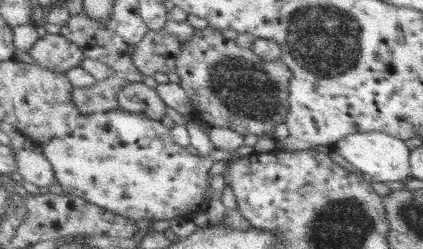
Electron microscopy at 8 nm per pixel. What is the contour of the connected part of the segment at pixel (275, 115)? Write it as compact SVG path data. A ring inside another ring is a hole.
M209 26L206 29L197 29L191 39L183 43L183 54L177 58L176 73L181 77L180 84L189 92L196 105L196 110L202 119L211 127L227 127L243 136L274 134L275 127L287 123L291 111L292 80L295 73L285 61L265 61L257 54L254 48L245 48L236 40L225 37L223 31Z

